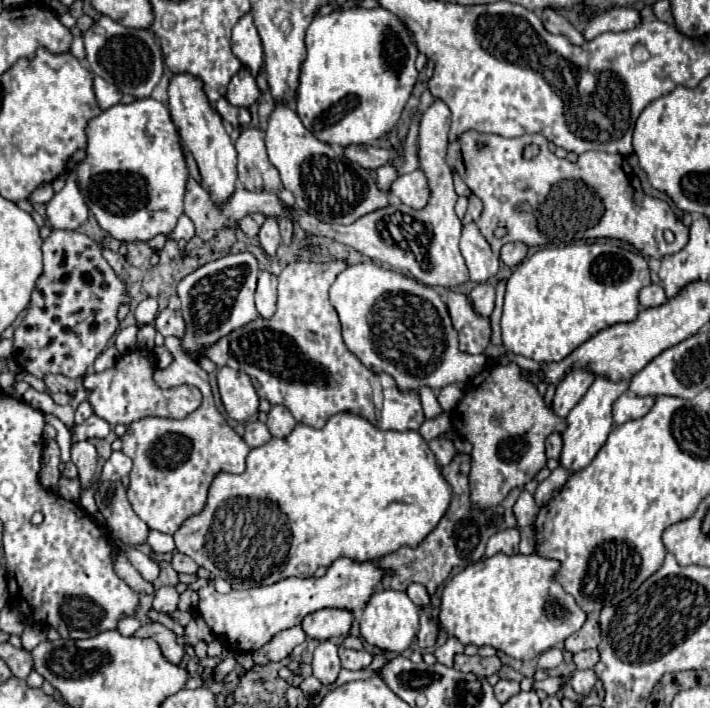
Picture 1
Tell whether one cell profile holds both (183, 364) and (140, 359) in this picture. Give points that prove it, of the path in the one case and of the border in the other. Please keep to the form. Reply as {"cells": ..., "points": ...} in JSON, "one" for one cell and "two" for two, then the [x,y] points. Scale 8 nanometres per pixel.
{"cells":"two","points":[[127,427],[147,417],[184,419],[201,404],[202,393],[195,386],[176,386],[168,390],[159,388],[153,379],[153,373],[156,368]]}

